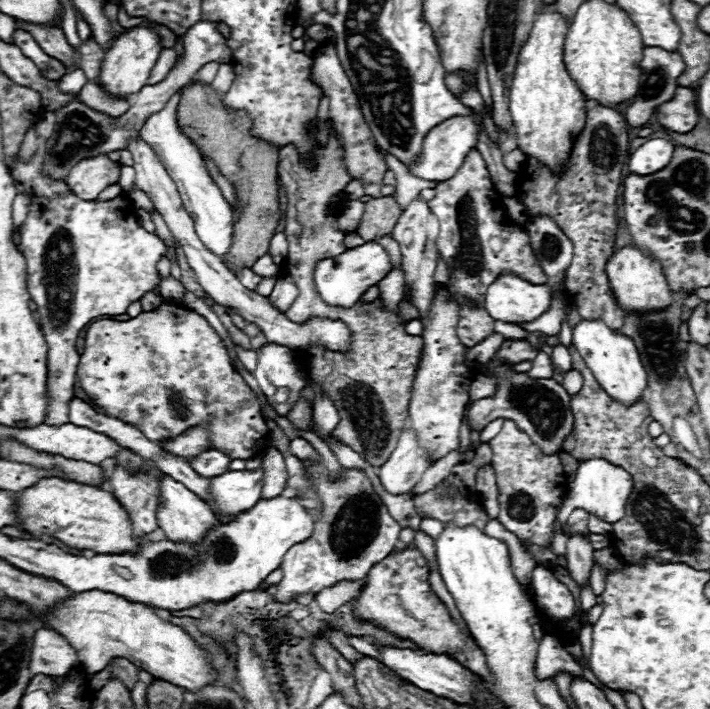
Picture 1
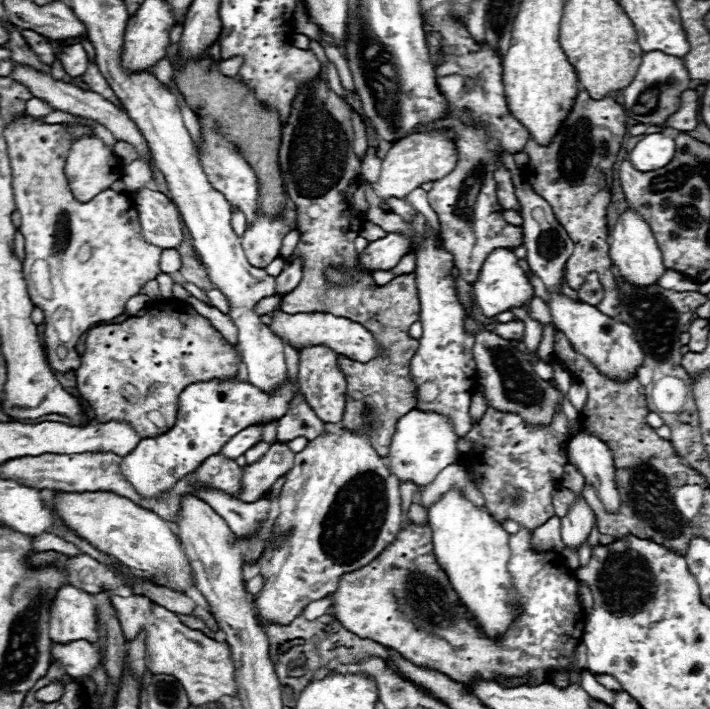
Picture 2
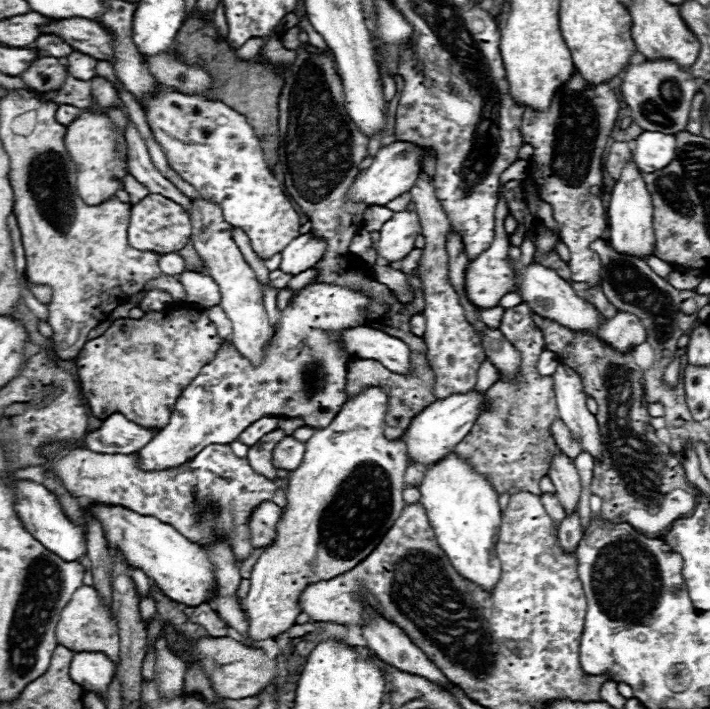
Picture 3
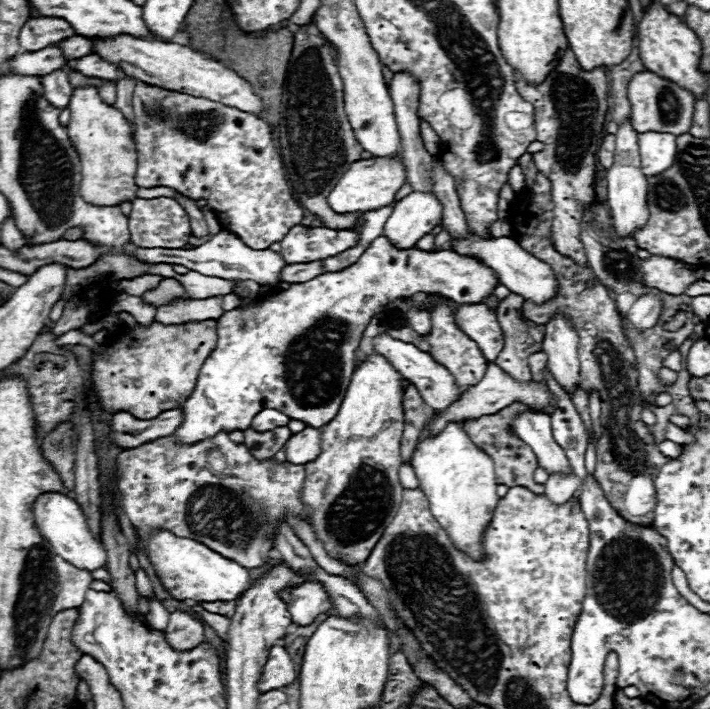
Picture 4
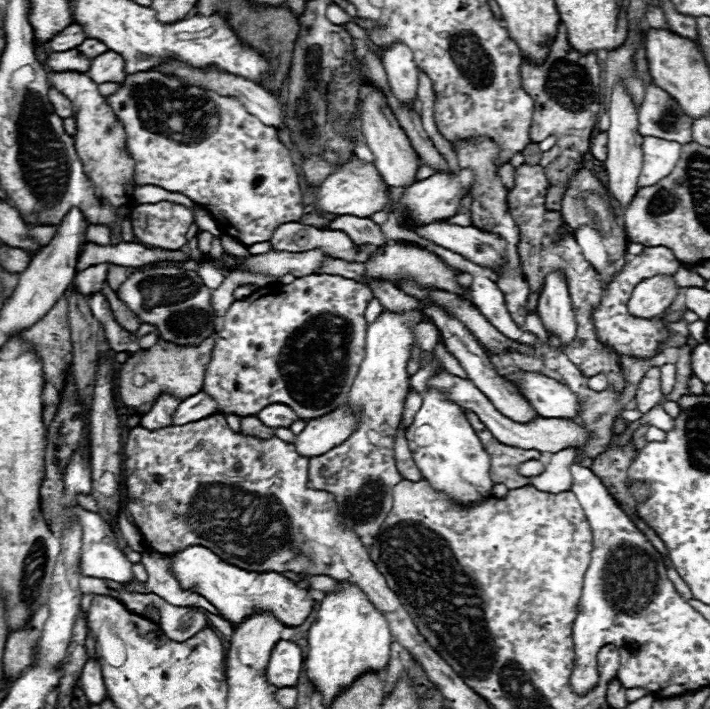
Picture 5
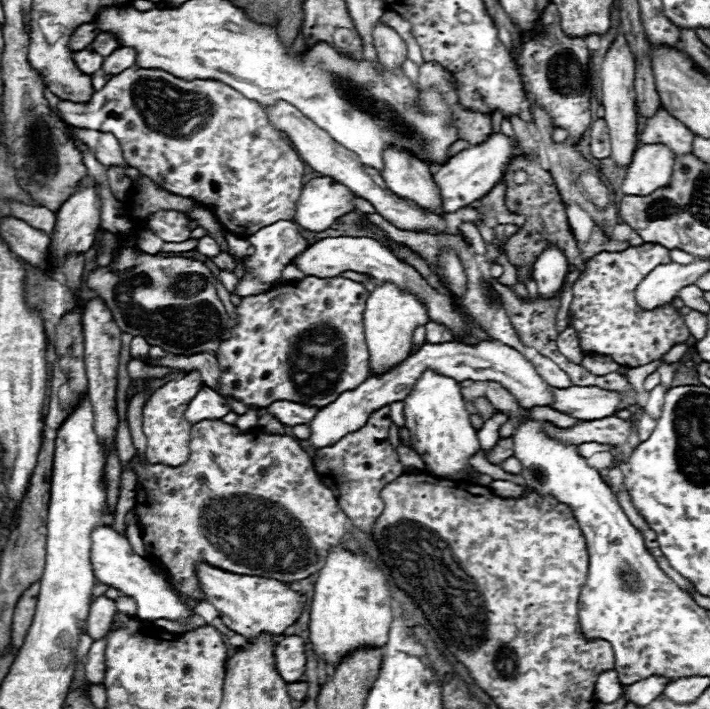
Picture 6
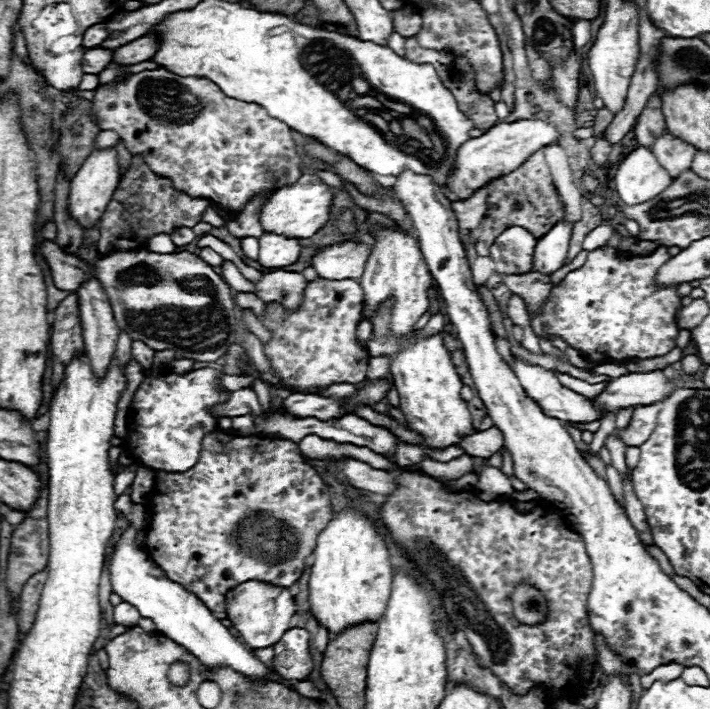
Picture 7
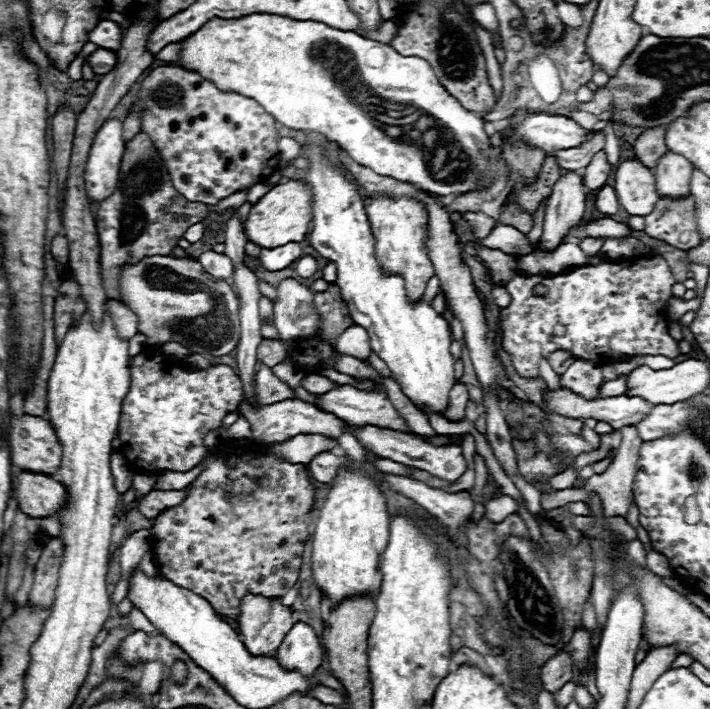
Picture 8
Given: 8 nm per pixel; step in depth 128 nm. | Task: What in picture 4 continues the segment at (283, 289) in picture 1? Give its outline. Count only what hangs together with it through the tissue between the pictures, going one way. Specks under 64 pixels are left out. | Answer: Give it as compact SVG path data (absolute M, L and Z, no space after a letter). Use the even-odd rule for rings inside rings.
M294 226L282 240L282 256L288 264L324 260L358 244L358 234L352 230L308 228Z

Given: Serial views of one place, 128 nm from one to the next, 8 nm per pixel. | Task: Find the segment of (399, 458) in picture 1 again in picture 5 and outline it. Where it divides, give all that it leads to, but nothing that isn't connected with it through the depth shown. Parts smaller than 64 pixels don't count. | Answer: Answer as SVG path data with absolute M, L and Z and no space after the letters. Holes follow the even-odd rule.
M514 372L514 374L510 374L508 376L510 378L510 382L514 384L514 386L518 386L520 390L522 390L522 394L524 394L524 398L534 406L534 410L540 414L540 416L544 416L544 418L578 418L580 414L582 414L582 402L578 400L578 396L570 390L570 388L566 388L564 384L560 384L560 382L556 382L556 380L552 380L552 378L548 378L548 376L542 376L542 374L524 374L524 376L520 376L518 372Z

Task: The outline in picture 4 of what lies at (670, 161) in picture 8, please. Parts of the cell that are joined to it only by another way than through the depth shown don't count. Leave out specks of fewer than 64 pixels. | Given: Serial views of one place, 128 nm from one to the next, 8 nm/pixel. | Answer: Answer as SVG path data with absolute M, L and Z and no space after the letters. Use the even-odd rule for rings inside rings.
M638 72L630 84L628 84L628 98L632 104L632 128L636 132L662 132L662 134L688 134L692 126L692 114L694 114L694 96L682 88L678 88L674 82L664 80L656 76L654 72Z

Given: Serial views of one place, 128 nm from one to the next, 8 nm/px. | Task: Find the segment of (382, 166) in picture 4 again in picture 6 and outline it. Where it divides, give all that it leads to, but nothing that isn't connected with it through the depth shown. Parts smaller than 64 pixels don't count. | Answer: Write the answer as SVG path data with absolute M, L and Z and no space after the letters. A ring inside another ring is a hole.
M328 176L312 178L302 186L300 198L294 206L294 220L300 228L310 232L322 232L332 226L332 222L340 216L344 216L350 210L356 210L350 202L354 194L338 184L336 180L330 180Z

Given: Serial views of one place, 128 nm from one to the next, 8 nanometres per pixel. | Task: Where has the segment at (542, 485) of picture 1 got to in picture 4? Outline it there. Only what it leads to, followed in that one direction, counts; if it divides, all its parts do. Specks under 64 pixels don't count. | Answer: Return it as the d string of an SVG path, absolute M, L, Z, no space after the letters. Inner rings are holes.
M510 292L498 304L498 322L504 332L504 350L496 358L504 372L512 374L518 380L530 380L528 356L542 348L544 334L528 334L528 320L522 316L524 298ZM516 402L516 404L512 404L512 406L504 408L504 410L500 410L498 414L482 416L482 418L478 418L478 420L468 420L468 422L464 422L464 430L468 432L468 436L472 438L472 442L474 442L478 448L482 448L482 450L494 460L496 484L504 484L504 486L508 486L508 488L512 488L512 486L524 486L524 488L530 488L530 490L536 492L536 494L542 494L542 492L544 492L544 486L542 486L542 484L536 484L534 478L532 478L532 474L534 474L534 470L536 470L536 466L538 466L534 452L532 452L518 436L512 436L512 434L506 432L506 428L512 424L512 418L514 418L518 412L526 410L526 408L528 408L528 406Z

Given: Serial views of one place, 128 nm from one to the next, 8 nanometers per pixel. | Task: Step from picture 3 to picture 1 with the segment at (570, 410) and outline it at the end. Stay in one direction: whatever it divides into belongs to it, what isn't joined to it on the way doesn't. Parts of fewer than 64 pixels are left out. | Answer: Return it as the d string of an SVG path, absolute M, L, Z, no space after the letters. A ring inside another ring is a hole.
M588 458L588 460L578 462L578 470L576 470L574 482L568 484L564 504L566 502L574 504L572 510L584 508L588 512L594 512L606 522L618 522L626 512L626 500L630 492L632 492L632 476L624 468L618 468L602 458Z

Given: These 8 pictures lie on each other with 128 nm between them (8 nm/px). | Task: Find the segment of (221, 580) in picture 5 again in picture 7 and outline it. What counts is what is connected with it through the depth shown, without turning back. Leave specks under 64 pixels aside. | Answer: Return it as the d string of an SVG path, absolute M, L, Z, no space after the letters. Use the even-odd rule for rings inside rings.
M242 582L234 590L226 594L226 614L228 620L238 630L240 638L252 648L268 648L274 646L286 630L290 630L290 618L294 616L294 598L290 596L288 588L276 588L264 582Z

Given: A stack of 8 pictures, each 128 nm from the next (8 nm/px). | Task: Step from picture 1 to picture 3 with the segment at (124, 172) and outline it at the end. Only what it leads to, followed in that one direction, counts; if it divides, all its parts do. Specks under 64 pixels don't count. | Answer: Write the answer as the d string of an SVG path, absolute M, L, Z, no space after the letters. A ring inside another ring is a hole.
M126 120L126 142L128 142L128 164L130 164L130 174L142 182L152 194L162 194L170 200L174 200L176 204L180 204L184 210L190 210L190 198L186 194L182 194L170 180L166 180L152 164L148 148L144 138L140 136L140 132L136 130L136 126Z

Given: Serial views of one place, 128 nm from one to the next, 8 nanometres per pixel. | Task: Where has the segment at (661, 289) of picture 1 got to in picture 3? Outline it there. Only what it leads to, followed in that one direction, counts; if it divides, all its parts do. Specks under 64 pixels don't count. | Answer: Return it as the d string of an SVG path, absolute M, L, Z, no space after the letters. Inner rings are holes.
M628 162L622 168L620 178L612 186L612 198L608 206L608 226L610 226L610 244L622 254L650 256L654 254L654 230L652 230L652 200L650 192L642 180L642 172L634 162Z

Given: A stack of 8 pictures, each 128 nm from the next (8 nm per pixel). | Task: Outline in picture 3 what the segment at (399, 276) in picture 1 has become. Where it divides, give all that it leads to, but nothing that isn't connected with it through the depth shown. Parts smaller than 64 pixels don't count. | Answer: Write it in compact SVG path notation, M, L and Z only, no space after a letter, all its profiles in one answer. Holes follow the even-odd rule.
M414 248L406 258L402 258L400 262L396 262L396 268L400 268L400 270L404 270L404 272L410 272L410 270L414 270L416 266L418 266L418 262L420 262L420 256L422 256L422 252L420 252L420 248Z

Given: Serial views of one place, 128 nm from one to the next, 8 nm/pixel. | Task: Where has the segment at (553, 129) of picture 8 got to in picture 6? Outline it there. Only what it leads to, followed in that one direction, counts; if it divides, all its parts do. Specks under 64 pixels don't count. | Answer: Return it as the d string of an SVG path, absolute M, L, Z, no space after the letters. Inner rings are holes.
M502 132L490 134L488 140L484 140L482 144L464 148L462 152L452 156L444 166L440 166L432 172L432 176L440 188L440 194L442 194L444 210L454 212L454 210L470 206L474 200L486 196L486 192L490 192L490 188L494 188L494 184L498 184L502 180L502 176L506 174L506 168L510 166L512 160L514 160L514 142L508 136L504 136Z

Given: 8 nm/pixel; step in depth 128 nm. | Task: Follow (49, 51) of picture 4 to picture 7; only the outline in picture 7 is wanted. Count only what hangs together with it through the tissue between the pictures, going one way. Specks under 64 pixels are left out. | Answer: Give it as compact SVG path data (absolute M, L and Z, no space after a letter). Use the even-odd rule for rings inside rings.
M88 48L84 52L82 58L82 70L86 74L100 74L102 70L106 70L112 62L114 52L112 50L104 50L104 48Z

